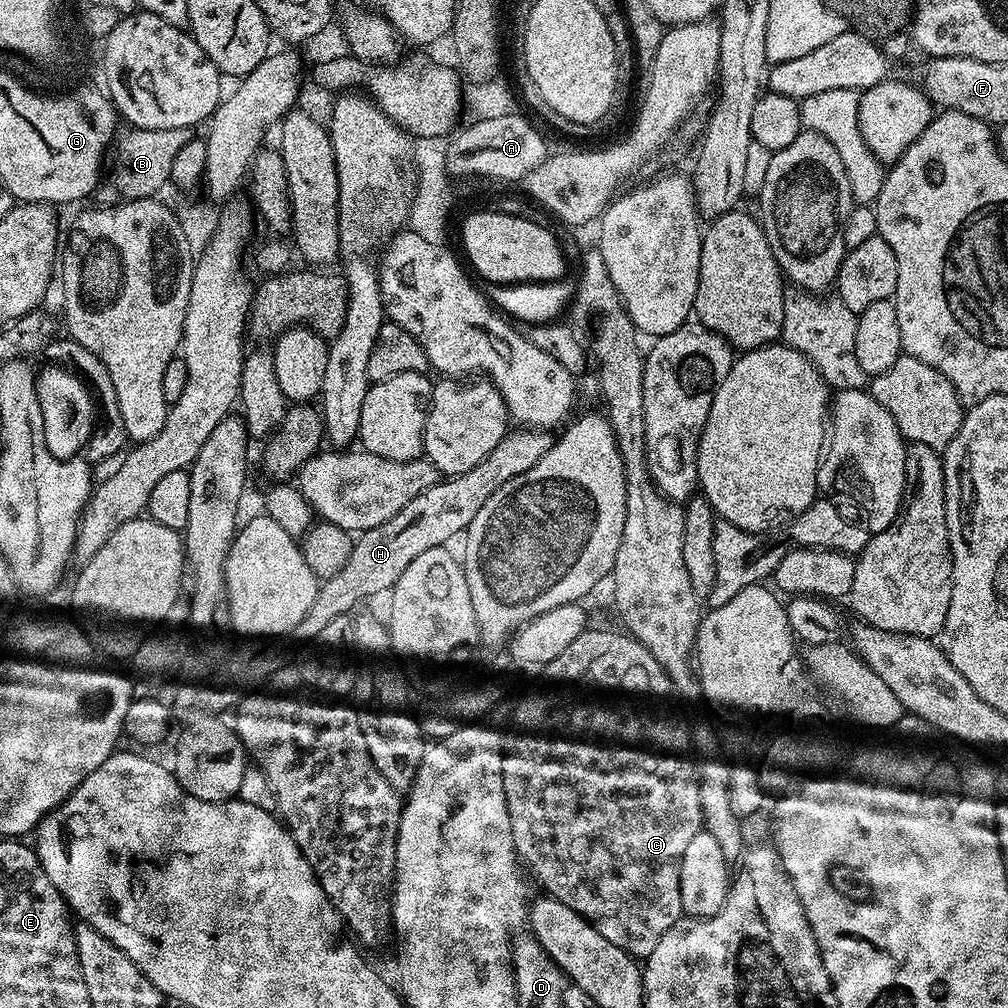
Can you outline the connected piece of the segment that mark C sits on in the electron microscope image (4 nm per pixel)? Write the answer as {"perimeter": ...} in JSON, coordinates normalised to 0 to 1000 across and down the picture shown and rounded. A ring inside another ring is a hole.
{"perimeter":[[[581,626],[569,633],[569,637],[565,637],[565,641],[562,641],[558,649],[554,649],[554,653],[539,660],[540,676],[536,683],[530,684],[525,690],[518,691],[512,702],[512,727],[506,730],[506,741],[500,748],[498,776],[506,804],[512,848],[532,868],[533,875],[544,884],[541,886],[581,911],[581,915],[585,915],[585,919],[589,919],[589,923],[593,923],[593,927],[597,927],[601,935],[609,935],[609,938],[621,942],[621,946],[626,948],[642,950],[649,938],[653,938],[657,927],[661,927],[661,923],[665,923],[665,919],[669,919],[680,908],[675,882],[677,847],[681,847],[681,839],[688,832],[688,827],[696,824],[698,809],[692,762],[688,754],[687,758],[683,751],[685,718],[683,722],[678,708],[671,703],[673,694],[667,677],[640,639],[626,629],[615,627]]]}

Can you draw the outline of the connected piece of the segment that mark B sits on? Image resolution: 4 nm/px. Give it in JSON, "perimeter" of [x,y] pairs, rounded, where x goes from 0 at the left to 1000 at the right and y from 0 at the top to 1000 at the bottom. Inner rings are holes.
{"perimeter":[[[131,127],[122,135],[123,132],[114,144],[115,164],[111,167],[111,184],[107,184],[106,181],[100,182],[93,191],[94,197],[99,197],[96,199],[103,204],[155,194],[158,187],[170,180],[173,157],[177,157],[177,149],[181,149],[185,141],[191,139],[192,131],[188,127],[173,129]]]}

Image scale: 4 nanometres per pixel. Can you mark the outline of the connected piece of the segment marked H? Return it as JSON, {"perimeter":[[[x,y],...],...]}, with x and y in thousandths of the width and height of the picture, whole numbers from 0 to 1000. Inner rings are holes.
{"perimeter":[[[508,427],[504,432],[470,462],[470,466],[462,466],[462,470],[445,472],[437,479],[427,482],[427,486],[419,486],[411,498],[403,498],[391,514],[387,514],[380,522],[371,522],[367,526],[356,529],[352,533],[350,548],[339,565],[331,567],[316,576],[312,598],[300,617],[296,617],[292,630],[298,635],[313,636],[313,631],[323,621],[323,617],[331,617],[331,613],[344,611],[350,605],[349,587],[381,587],[384,588],[399,573],[399,565],[407,562],[407,558],[419,546],[427,546],[443,541],[443,536],[455,533],[470,518],[470,510],[478,506],[482,494],[494,486],[494,482],[502,482],[506,474],[514,470],[522,470],[526,462],[548,445],[549,430],[544,427]]]}

